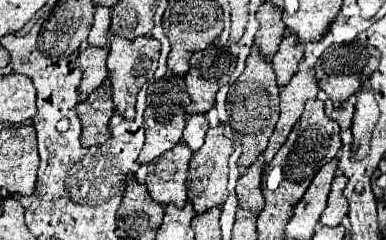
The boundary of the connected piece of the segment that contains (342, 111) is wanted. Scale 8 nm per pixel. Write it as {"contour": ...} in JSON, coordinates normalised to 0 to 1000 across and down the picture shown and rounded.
{"contour":[[[850,408],[850,417],[845,417],[845,475],[850,475],[850,483],[855,483],[860,500],[870,500],[870,508],[881,517],[881,533],[886,533],[886,542],[902,542],[902,533],[912,525],[912,483],[917,483],[917,442],[912,442],[907,425],[891,425],[886,442],[865,450],[860,417]]]}

